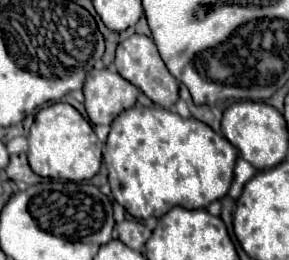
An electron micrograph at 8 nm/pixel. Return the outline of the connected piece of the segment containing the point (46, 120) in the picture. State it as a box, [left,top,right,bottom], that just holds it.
[28,103,102,181]

